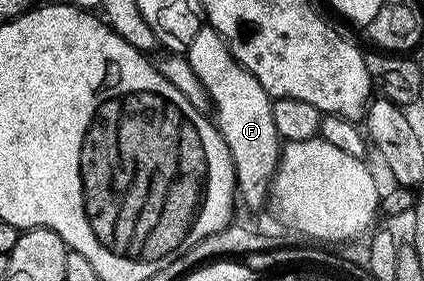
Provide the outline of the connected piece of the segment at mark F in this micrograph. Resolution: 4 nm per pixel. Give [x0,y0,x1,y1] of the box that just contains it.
[187,27,282,209]

